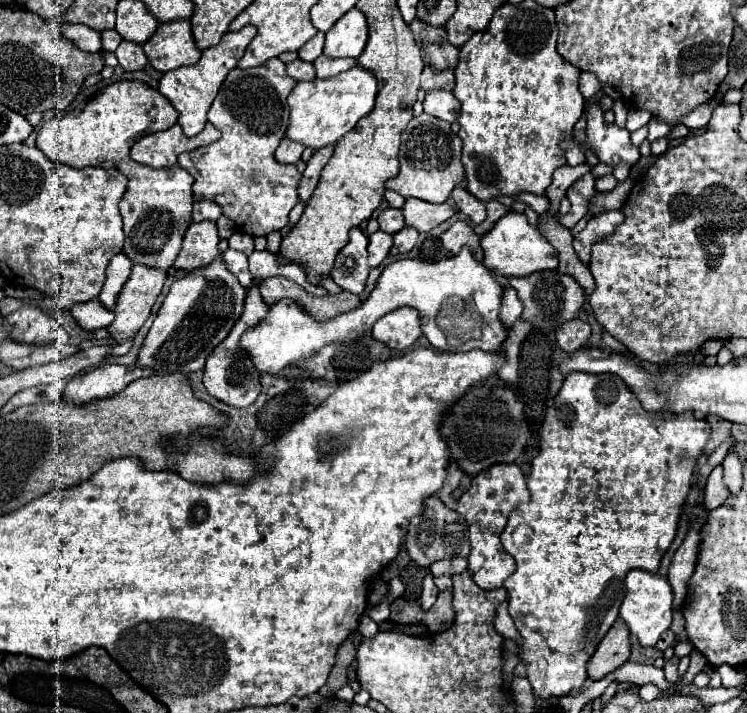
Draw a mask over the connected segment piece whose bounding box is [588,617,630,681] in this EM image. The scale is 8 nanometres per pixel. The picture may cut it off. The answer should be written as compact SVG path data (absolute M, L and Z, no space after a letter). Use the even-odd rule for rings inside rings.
M618 617L588 663L590 679L598 681L606 677L616 667L624 665L628 657L630 657L630 629L626 629L626 623Z

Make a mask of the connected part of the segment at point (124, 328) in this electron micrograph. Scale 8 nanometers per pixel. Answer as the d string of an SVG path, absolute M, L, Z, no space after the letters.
M146 265L132 267L132 275L118 297L116 321L108 327L114 341L124 343L140 331L164 287L164 281L166 273L160 269L150 269Z

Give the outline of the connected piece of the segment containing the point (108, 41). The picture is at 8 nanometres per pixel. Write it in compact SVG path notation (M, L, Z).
M106 29L106 31L102 31L102 49L104 49L104 51L114 53L116 47L120 45L120 41L122 41L122 37L120 37L114 29Z

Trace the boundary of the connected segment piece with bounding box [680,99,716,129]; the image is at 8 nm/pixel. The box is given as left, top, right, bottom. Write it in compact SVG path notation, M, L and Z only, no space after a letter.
M710 99L708 103L698 105L694 111L690 111L688 115L684 115L684 117L680 119L680 123L682 123L682 125L686 125L686 127L690 127L690 129L706 127L706 125L708 125L708 121L710 121L710 117L712 117L714 105L716 105L716 103L714 103L714 99Z

